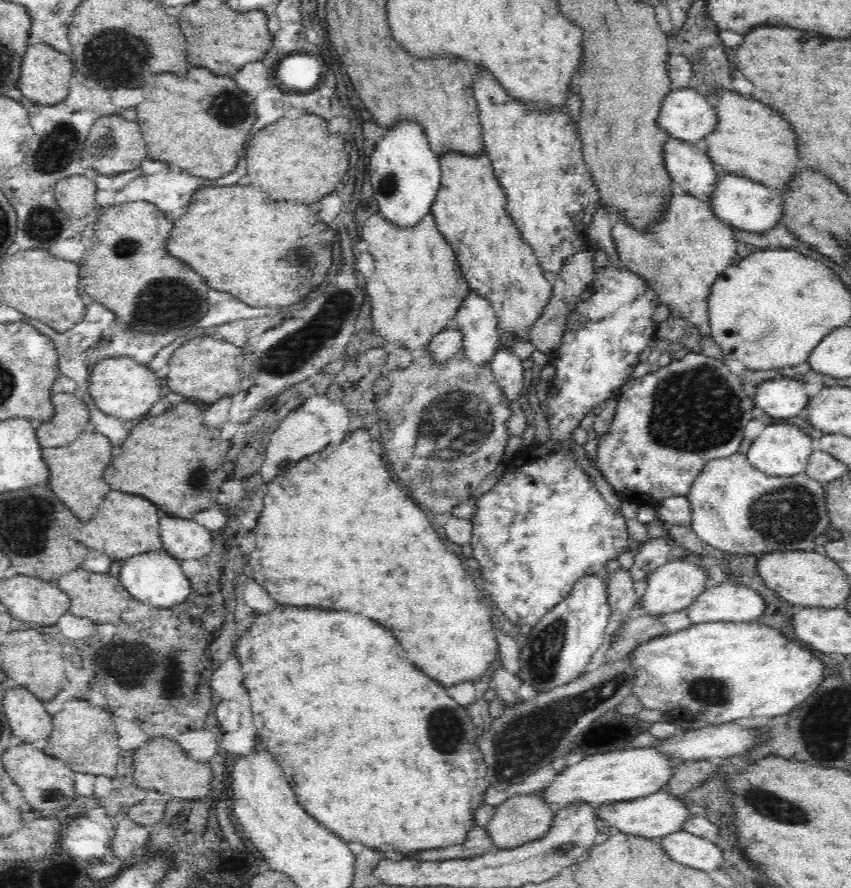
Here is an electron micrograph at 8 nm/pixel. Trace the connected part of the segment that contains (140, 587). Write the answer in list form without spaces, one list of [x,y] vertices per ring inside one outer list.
[[[164,548],[124,560],[114,560],[109,573],[118,578],[133,598],[146,607],[170,608],[182,604],[190,594],[191,580],[184,574],[181,561],[168,554]]]

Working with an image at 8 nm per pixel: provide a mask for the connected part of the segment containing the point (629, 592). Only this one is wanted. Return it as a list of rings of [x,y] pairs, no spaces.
[[[618,567],[606,582],[606,593],[612,614],[620,612],[621,618],[628,618],[630,610],[634,610],[638,600],[630,571]]]

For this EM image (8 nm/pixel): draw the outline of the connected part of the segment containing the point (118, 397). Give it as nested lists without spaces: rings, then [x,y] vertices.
[[[130,357],[107,358],[93,368],[88,391],[95,405],[105,414],[134,420],[150,412],[154,402],[160,400],[160,380],[150,372],[146,364],[137,363]]]

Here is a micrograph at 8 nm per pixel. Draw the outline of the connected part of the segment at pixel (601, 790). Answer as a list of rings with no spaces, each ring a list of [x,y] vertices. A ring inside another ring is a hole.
[[[656,747],[628,748],[614,752],[588,755],[575,765],[566,766],[556,773],[554,780],[545,787],[543,796],[554,805],[564,808],[574,800],[583,800],[599,806],[604,803],[622,802],[639,799],[662,791],[672,778],[676,764],[683,762],[672,758]],[[557,804],[557,806],[555,806]]]

